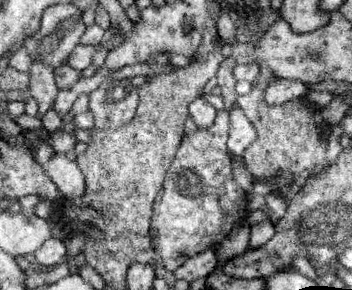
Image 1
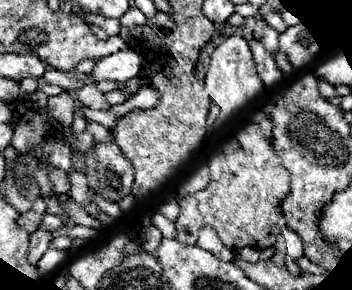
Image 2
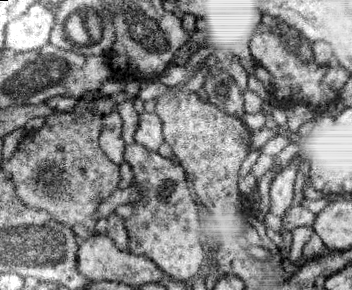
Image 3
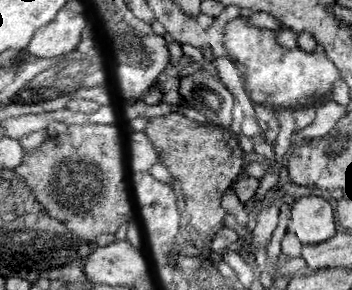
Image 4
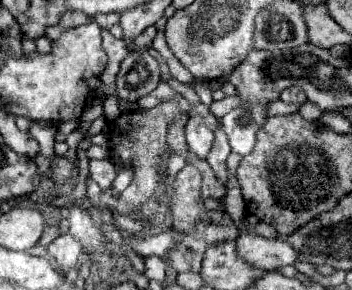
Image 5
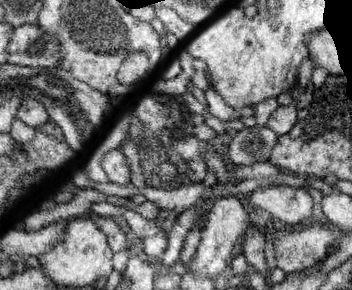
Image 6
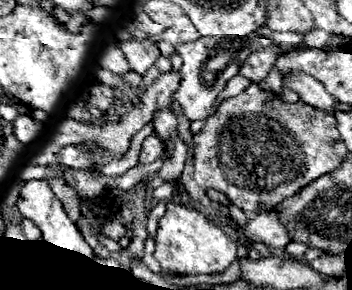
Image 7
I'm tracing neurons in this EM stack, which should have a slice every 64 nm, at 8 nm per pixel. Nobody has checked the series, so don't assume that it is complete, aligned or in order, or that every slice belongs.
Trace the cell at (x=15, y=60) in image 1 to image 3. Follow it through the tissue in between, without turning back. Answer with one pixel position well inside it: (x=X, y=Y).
(x=323, y=52)

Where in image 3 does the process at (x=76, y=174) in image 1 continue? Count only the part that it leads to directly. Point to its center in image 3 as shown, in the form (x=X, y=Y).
(x=281, y=190)

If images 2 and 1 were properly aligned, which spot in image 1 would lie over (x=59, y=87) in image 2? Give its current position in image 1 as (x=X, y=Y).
(x=40, y=129)

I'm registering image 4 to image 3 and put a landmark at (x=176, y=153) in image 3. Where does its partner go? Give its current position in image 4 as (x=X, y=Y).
(x=167, y=171)

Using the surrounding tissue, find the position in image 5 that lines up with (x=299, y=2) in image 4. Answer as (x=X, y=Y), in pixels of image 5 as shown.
(x=36, y=13)

